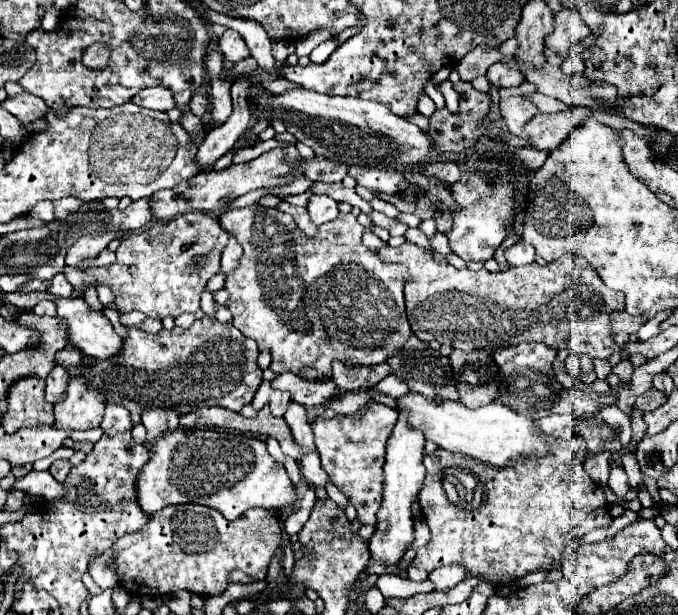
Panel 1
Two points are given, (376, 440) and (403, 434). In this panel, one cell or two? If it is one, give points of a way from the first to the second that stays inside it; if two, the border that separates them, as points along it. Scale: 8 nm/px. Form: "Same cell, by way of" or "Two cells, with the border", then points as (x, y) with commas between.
Two cells, with the border (378, 520), (377, 514), (383, 501), (383, 468), (387, 442), (396, 426), (399, 412)

